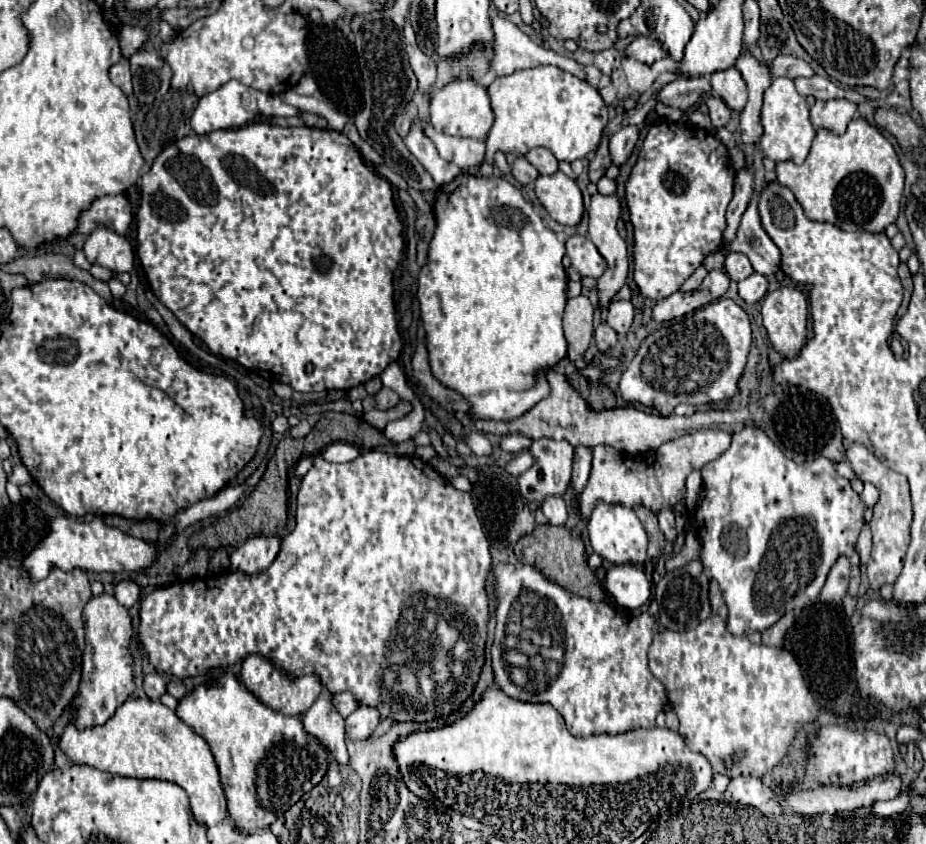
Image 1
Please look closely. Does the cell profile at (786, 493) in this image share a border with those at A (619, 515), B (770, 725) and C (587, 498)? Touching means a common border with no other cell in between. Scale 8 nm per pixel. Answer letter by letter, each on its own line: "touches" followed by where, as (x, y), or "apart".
A: apart
B: touches (731, 631)
C: touches (720, 453)

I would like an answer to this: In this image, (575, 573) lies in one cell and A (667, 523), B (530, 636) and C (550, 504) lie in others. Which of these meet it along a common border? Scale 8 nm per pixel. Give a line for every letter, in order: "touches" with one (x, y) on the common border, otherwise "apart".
A: apart
B: touches (552, 580)
C: touches (556, 525)

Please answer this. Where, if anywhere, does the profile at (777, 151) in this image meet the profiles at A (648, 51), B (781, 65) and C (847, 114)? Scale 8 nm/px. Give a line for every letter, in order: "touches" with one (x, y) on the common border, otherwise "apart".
A: apart
B: touches (784, 76)
C: touches (810, 119)

